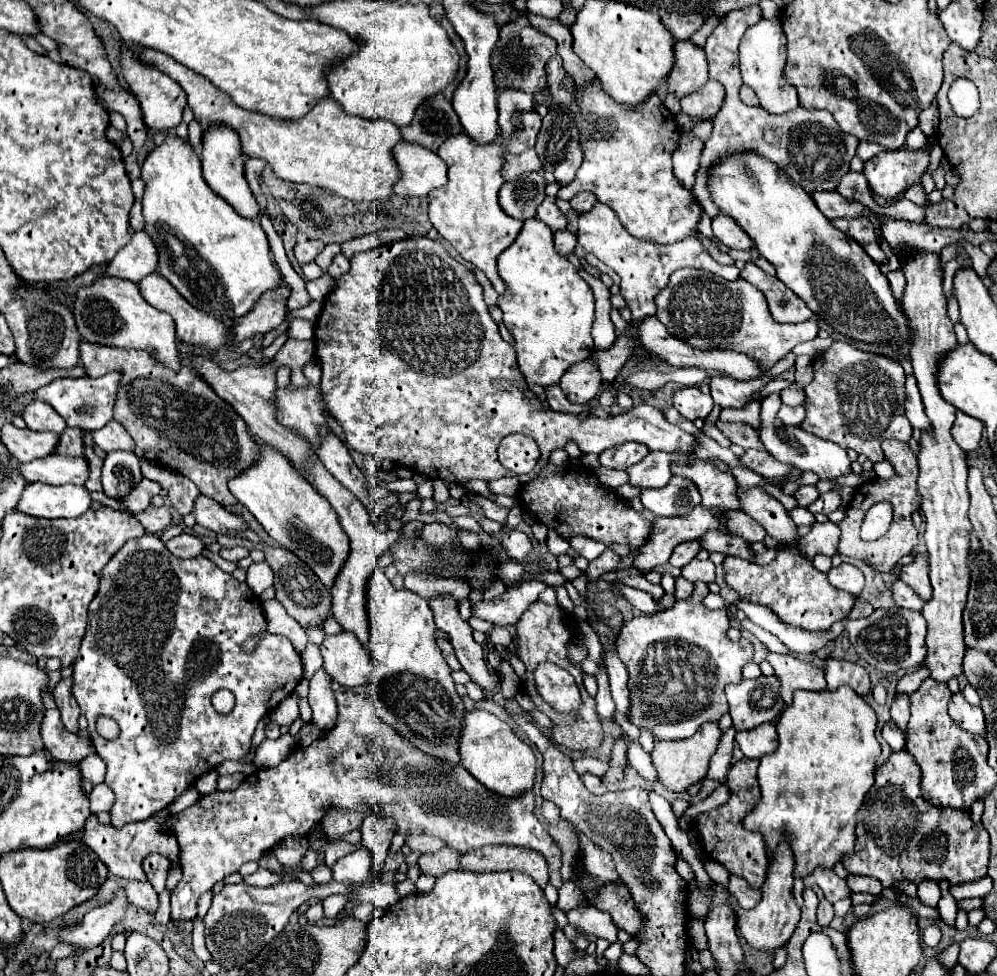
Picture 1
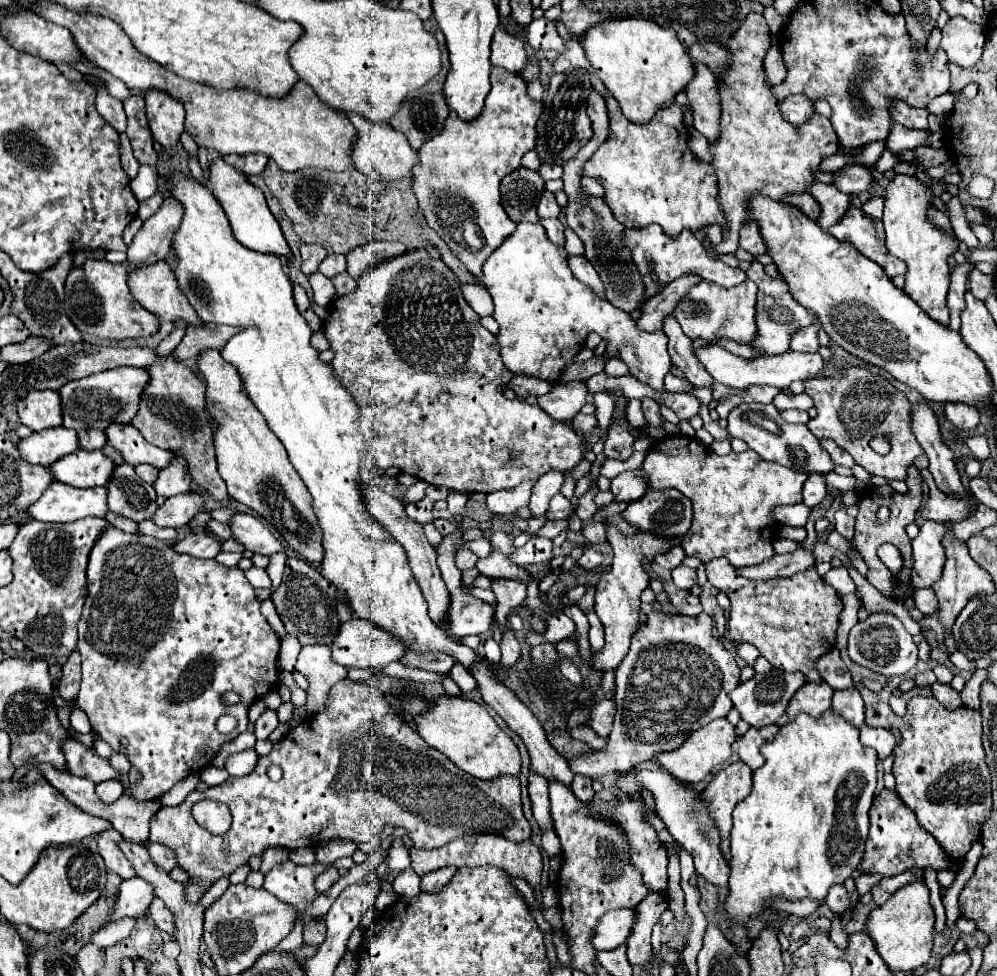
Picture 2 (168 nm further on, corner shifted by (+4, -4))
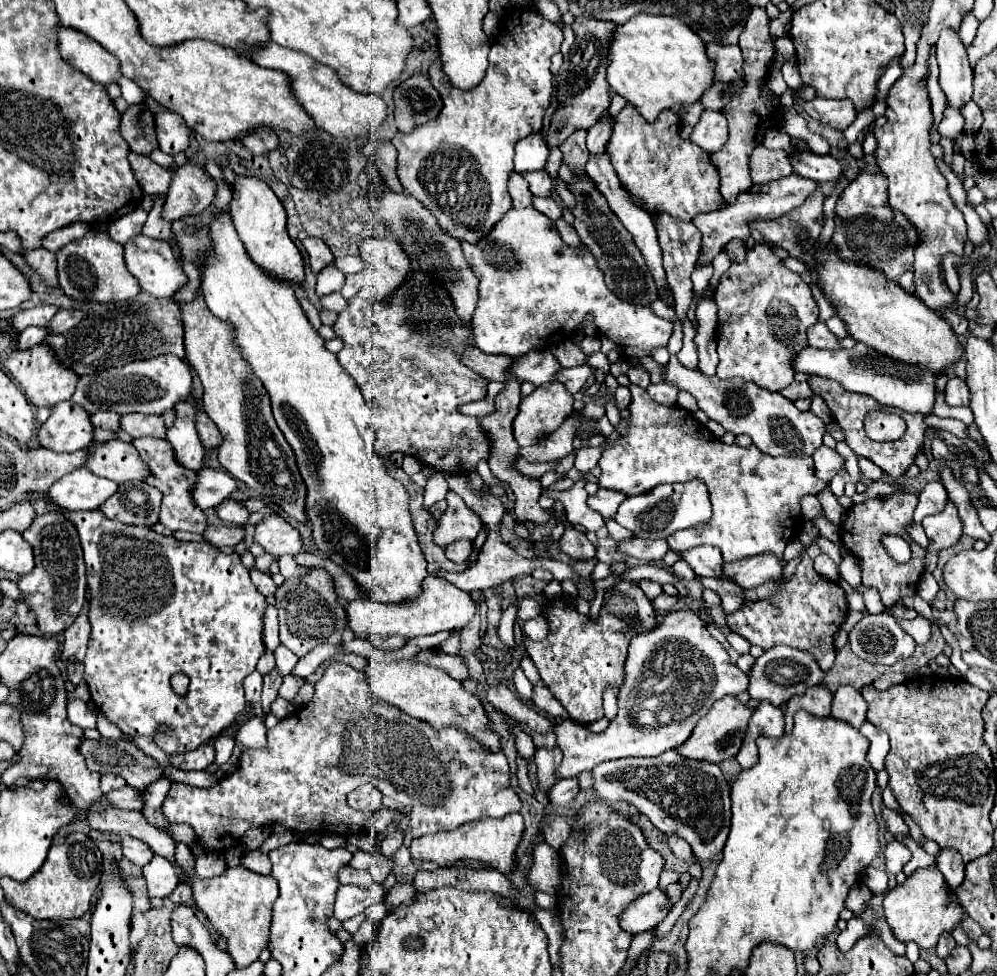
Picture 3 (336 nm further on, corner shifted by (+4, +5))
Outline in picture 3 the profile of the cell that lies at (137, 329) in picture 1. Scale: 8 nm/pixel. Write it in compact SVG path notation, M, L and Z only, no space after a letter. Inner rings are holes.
M108 231L86 233L82 239L68 243L58 253L58 281L62 291L72 301L96 301L114 303L140 295L138 281L128 273L124 265L124 247L108 237Z

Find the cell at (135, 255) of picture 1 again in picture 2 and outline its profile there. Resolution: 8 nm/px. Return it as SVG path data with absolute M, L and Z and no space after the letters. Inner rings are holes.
M170 196L164 198L160 210L150 216L128 246L128 264L144 266L166 260L172 250L172 238L182 222L184 206Z

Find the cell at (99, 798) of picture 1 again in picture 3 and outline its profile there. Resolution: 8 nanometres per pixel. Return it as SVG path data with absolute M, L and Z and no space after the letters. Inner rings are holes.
M102 775L102 779L100 779L100 789L104 793L114 791L114 789L120 789L124 785L126 785L126 781L122 777L118 777L118 775Z

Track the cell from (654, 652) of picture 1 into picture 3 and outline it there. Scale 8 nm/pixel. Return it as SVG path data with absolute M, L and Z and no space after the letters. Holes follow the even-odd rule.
M678 609L666 613L664 621L646 633L634 635L628 647L626 659L626 681L618 691L618 713L608 725L604 733L592 733L584 725L566 719L562 725L556 725L558 747L562 747L562 765L558 767L558 777L574 777L582 771L592 771L598 763L606 759L622 759L622 757L656 757L668 749L676 749L682 745L694 725L708 713L708 709L726 695L738 695L748 687L748 675L742 673L736 665L730 663L726 649L708 633L704 621L692 609ZM642 711L650 711L656 719L656 725L642 725ZM634 713L638 713L640 721L634 721Z

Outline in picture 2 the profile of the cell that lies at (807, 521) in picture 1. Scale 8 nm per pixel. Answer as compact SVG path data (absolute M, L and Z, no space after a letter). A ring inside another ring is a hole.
M798 504L798 506L788 506L788 508L774 510L774 518L778 522L782 522L784 526L806 526L808 514L810 514L810 508L806 504Z

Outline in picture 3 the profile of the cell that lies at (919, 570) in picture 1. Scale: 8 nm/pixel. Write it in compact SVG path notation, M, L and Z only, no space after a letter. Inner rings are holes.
M948 501L942 513L924 517L922 527L930 539L930 545L926 547L926 557L924 557L924 571L932 573L938 565L938 553L958 543L962 535L962 521L958 519L956 507Z

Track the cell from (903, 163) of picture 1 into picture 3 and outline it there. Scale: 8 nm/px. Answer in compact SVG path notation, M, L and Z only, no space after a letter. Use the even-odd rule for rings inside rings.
M796 151L794 159L792 159L792 167L794 167L794 173L798 173L800 177L808 177L816 183L836 181L842 175L842 165L832 155L820 157L814 153Z

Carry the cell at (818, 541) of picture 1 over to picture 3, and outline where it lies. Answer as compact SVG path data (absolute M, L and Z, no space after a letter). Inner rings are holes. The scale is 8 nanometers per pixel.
M754 555L750 559L738 559L738 563L724 563L724 579L738 583L744 589L758 587L770 579L784 575L784 561L776 555Z

